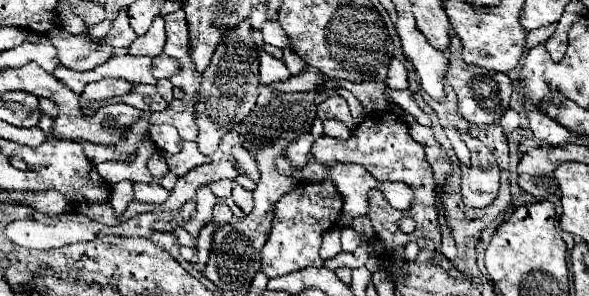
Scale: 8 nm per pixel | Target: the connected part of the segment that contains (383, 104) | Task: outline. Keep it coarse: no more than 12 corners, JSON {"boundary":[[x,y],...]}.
{"boundary":[[346,82],[338,86],[350,90],[368,112],[388,110],[386,84]]}

